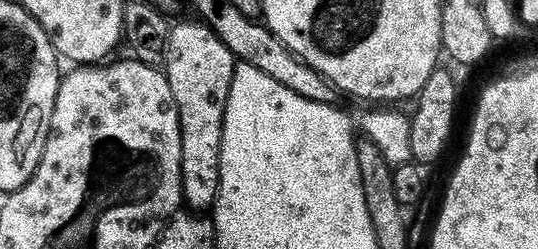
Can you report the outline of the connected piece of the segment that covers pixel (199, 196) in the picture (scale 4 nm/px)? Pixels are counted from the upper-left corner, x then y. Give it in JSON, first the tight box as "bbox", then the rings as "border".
{"bbox":[164,19,236,211],"border":[[[198,19],[193,20],[178,21],[175,25],[173,22],[169,26],[164,72],[180,115],[182,197],[191,210],[206,211],[218,197],[224,111],[228,91],[232,87],[236,59],[209,25]]]}

